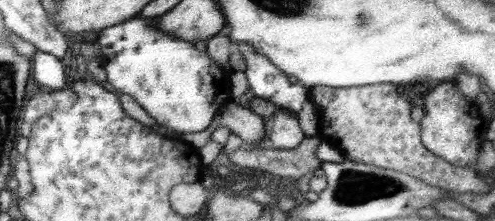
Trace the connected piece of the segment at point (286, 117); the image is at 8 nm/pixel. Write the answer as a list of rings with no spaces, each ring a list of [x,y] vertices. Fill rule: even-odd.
[[[276,107],[273,117],[267,139],[268,146],[279,150],[291,150],[306,138],[300,120],[294,112]]]

